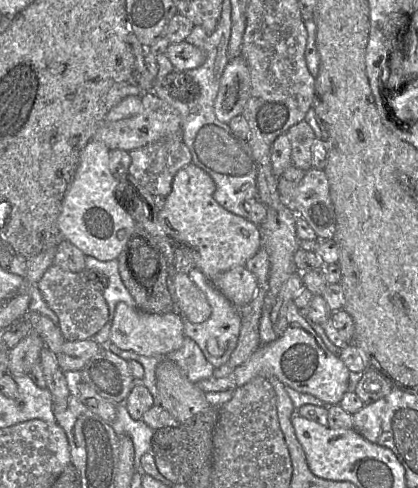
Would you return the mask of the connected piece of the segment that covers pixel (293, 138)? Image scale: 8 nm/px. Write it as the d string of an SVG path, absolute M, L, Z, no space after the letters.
M302 120L291 126L287 135L291 145L292 164L307 171L312 167L312 146L316 139L314 131L305 120Z

